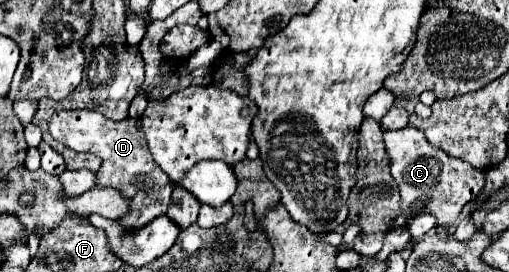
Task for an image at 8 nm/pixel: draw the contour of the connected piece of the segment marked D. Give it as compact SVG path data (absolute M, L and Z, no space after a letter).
M87 108L63 110L51 116L49 132L53 140L63 142L67 148L75 152L93 152L103 158L103 164L97 172L97 178L99 178L97 186L117 188L125 198L131 200L131 212L123 216L125 226L141 228L153 218L167 212L173 182L151 158L139 118L125 118L121 122L113 122L113 120L107 120L103 114L95 110L87 110Z

